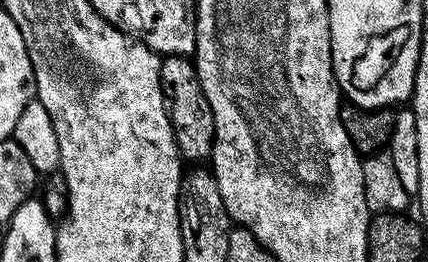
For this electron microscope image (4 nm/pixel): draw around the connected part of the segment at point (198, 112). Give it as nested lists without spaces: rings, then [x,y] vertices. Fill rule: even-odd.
[[[167,54],[160,63],[159,79],[164,92],[164,103],[168,106],[168,118],[174,131],[176,150],[185,162],[207,162],[212,156],[214,115],[210,111],[210,103],[206,103],[202,83],[197,79],[195,64],[188,57]]]

